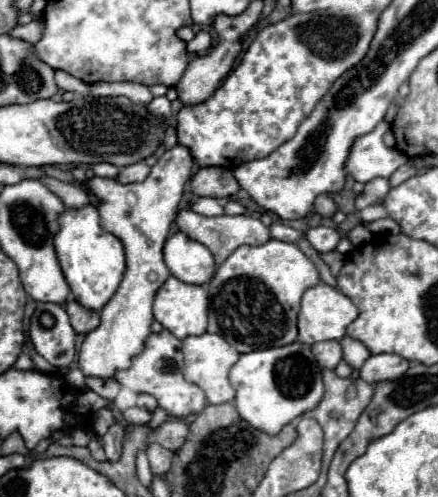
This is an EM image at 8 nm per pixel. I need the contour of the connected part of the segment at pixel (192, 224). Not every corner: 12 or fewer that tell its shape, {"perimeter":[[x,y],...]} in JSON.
{"perimeter":[[177,215],[179,231],[221,265],[241,245],[263,245],[269,229],[251,215]]}

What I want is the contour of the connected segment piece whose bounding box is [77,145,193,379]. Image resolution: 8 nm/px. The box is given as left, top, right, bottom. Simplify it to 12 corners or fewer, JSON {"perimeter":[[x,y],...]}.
{"perimeter":[[175,145],[141,183],[83,183],[125,277],[77,363],[113,379],[143,351],[163,245],[191,177]]}

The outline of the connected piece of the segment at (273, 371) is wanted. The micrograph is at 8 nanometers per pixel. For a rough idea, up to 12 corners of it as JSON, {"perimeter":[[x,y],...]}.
{"perimeter":[[303,343],[243,353],[239,415],[265,433],[313,409],[321,367]]}

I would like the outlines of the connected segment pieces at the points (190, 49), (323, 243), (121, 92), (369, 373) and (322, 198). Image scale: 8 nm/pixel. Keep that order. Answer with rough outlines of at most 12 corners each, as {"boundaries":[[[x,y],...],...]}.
{"boundaries":[[[197,31],[187,43],[187,53],[203,55],[211,49],[209,31]],[[313,227],[305,233],[307,241],[327,253],[337,247],[337,229]],[[93,83],[93,97],[127,97],[147,105],[153,95],[143,83]],[[395,353],[371,355],[361,377],[379,383],[401,377],[409,361]],[[319,195],[313,209],[331,217],[337,211],[337,205],[327,197]]]}

